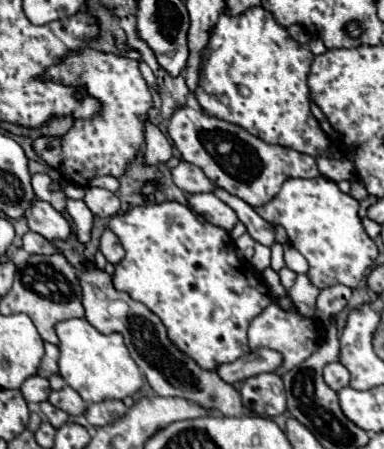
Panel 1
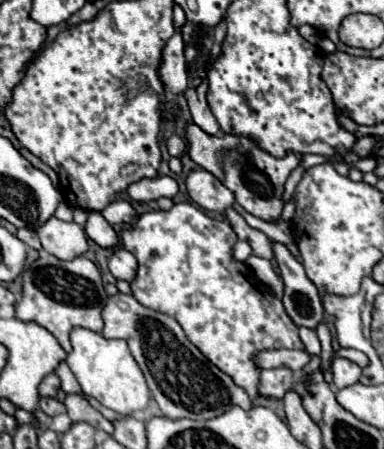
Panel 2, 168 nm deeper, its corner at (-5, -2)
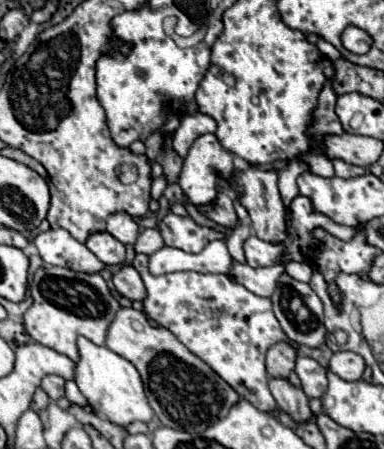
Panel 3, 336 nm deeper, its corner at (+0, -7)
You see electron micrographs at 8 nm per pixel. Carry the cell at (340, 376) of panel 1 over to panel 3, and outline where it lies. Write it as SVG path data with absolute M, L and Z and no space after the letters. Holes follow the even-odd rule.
M335 352L329 362L329 370L343 380L361 380L365 370L365 360L357 352Z

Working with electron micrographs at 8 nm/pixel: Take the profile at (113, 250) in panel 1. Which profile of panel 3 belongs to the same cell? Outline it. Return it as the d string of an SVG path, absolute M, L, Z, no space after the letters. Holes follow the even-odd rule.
M121 266L121 270L113 274L113 284L117 292L121 292L129 300L143 300L147 294L143 280L133 266Z

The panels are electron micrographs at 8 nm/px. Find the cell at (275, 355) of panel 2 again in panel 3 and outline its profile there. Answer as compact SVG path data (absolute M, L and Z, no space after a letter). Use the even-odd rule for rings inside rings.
M297 358L295 372L301 378L303 392L307 398L321 398L327 390L327 368L313 358Z

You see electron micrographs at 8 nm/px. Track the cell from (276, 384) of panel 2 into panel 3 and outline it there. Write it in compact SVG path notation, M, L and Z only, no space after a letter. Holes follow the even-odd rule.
M289 342L273 344L267 350L267 372L273 378L287 378L289 372L295 368L297 350Z

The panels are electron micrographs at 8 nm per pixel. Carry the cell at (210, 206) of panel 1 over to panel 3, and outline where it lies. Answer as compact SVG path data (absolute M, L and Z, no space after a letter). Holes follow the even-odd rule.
M251 234L245 240L245 260L249 266L255 266L255 268L257 266L271 266L289 242L291 242L291 238L287 238L281 244L269 244L269 242L259 240L255 234Z

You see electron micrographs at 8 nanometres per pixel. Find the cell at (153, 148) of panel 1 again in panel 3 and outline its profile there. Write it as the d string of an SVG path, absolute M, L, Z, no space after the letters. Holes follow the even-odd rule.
M197 112L193 116L183 116L181 126L173 134L173 148L179 156L185 156L189 146L193 144L195 138L203 134L213 134L217 128L215 120L203 112Z

